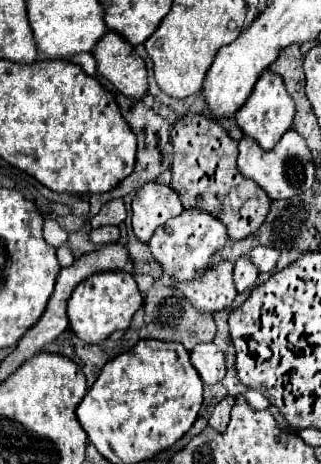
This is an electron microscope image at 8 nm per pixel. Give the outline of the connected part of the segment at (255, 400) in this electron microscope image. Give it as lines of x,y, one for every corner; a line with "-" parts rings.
247,390
247,392
245,392
245,398
247,398
247,404
249,404
253,410
269,408
269,400
267,400
263,394
255,392
255,390

